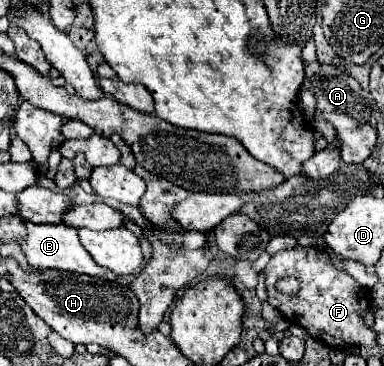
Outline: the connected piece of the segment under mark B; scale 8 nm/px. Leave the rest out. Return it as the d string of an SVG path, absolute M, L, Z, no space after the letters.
M23 222L27 236L19 242L21 250L27 258L27 262L33 268L55 268L55 270L69 270L69 272L79 272L79 274L91 274L97 278L105 278L105 280L117 280L115 274L99 268L93 258L89 258L87 250L81 246L79 242L79 234L77 228L73 226L65 226L65 224L35 224L35 222Z

